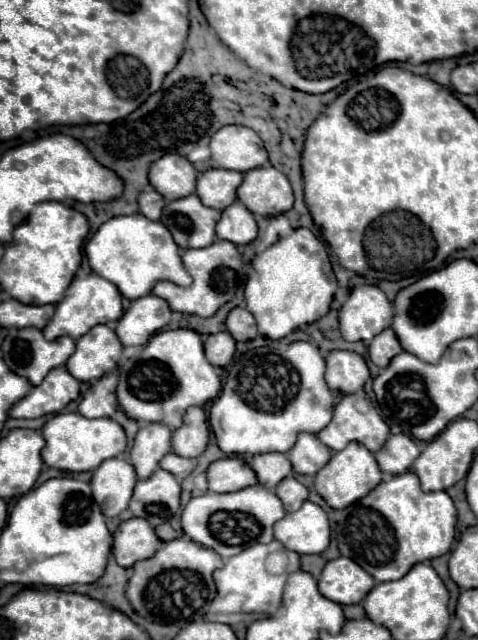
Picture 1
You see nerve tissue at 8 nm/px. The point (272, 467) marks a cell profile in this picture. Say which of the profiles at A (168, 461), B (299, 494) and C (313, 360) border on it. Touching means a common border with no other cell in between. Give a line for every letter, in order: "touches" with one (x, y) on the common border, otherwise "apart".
A: apart
B: touches (282, 479)
C: touches (267, 452)

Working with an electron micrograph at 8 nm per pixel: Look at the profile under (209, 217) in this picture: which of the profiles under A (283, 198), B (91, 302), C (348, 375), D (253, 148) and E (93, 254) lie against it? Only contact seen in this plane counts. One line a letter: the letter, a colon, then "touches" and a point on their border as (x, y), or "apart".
A: apart
B: apart
C: apart
D: apart
E: touches (170, 235)

